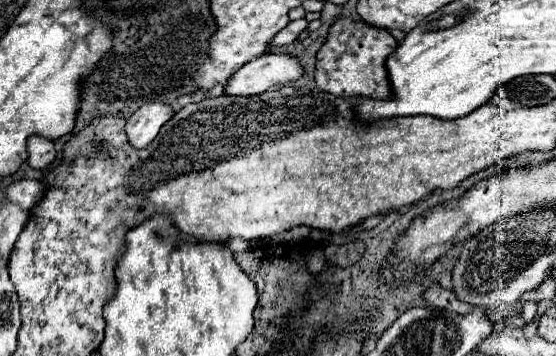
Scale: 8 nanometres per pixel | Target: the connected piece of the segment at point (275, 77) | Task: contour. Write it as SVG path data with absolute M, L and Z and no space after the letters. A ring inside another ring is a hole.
M264 53L236 71L226 83L228 95L260 95L274 85L288 85L304 77L304 63L296 55Z

